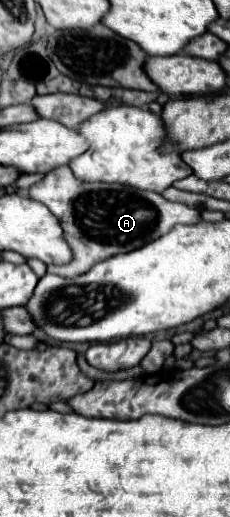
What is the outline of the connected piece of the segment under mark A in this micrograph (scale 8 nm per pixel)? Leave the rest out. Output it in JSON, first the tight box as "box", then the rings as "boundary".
{"box":[28,165,202,277],"boundary":[[[66,165],[44,173],[44,177],[28,189],[28,195],[30,195],[30,199],[44,203],[58,217],[58,221],[62,225],[62,231],[64,231],[64,239],[66,239],[68,247],[72,249],[72,261],[70,263],[66,263],[66,265],[48,265],[48,273],[62,275],[62,277],[82,275],[94,263],[98,263],[102,259],[108,259],[108,257],[118,255],[118,253],[128,253],[128,251],[140,249],[140,247],[148,245],[150,241],[166,235],[178,223],[200,223],[202,221],[200,211],[194,209],[194,207],[188,207],[184,203],[174,203],[174,201],[164,199],[160,193],[142,191],[142,189],[128,187],[128,185],[86,183],[86,181],[76,179],[72,175],[70,167],[66,167]]]}

